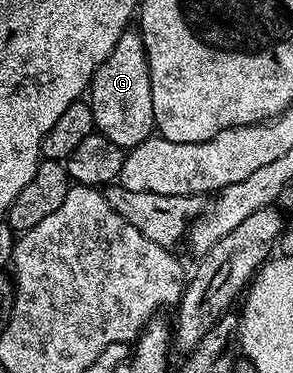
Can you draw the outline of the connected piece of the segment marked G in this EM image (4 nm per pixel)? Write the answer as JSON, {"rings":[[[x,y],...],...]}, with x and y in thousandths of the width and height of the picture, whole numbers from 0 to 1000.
{"rings":[[[430,78],[372,158],[321,198],[297,244],[297,271],[317,295],[328,346],[352,365],[365,365],[365,375],[416,397],[451,397],[526,367],[509,137],[495,131],[464,78]]]}

